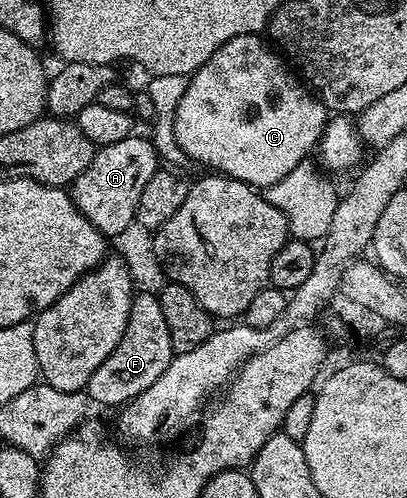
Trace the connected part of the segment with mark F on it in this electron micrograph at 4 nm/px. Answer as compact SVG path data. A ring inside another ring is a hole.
M135 293L134 303L128 316L128 328L124 328L124 336L120 336L120 344L112 348L108 360L92 372L88 380L85 392L89 395L89 401L102 406L114 406L121 408L128 402L133 402L168 368L168 364L174 359L172 340L168 336L168 324L164 320L164 308L160 308L158 294Z

